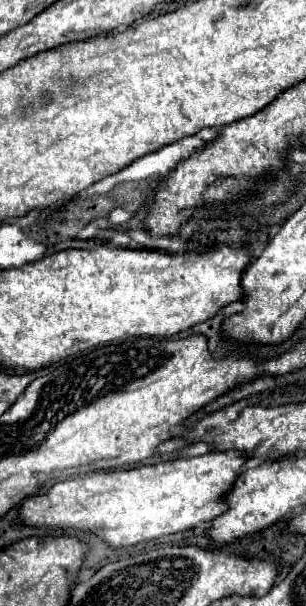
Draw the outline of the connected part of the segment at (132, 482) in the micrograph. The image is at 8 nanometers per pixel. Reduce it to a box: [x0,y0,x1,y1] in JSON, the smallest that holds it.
[19,450,247,548]

